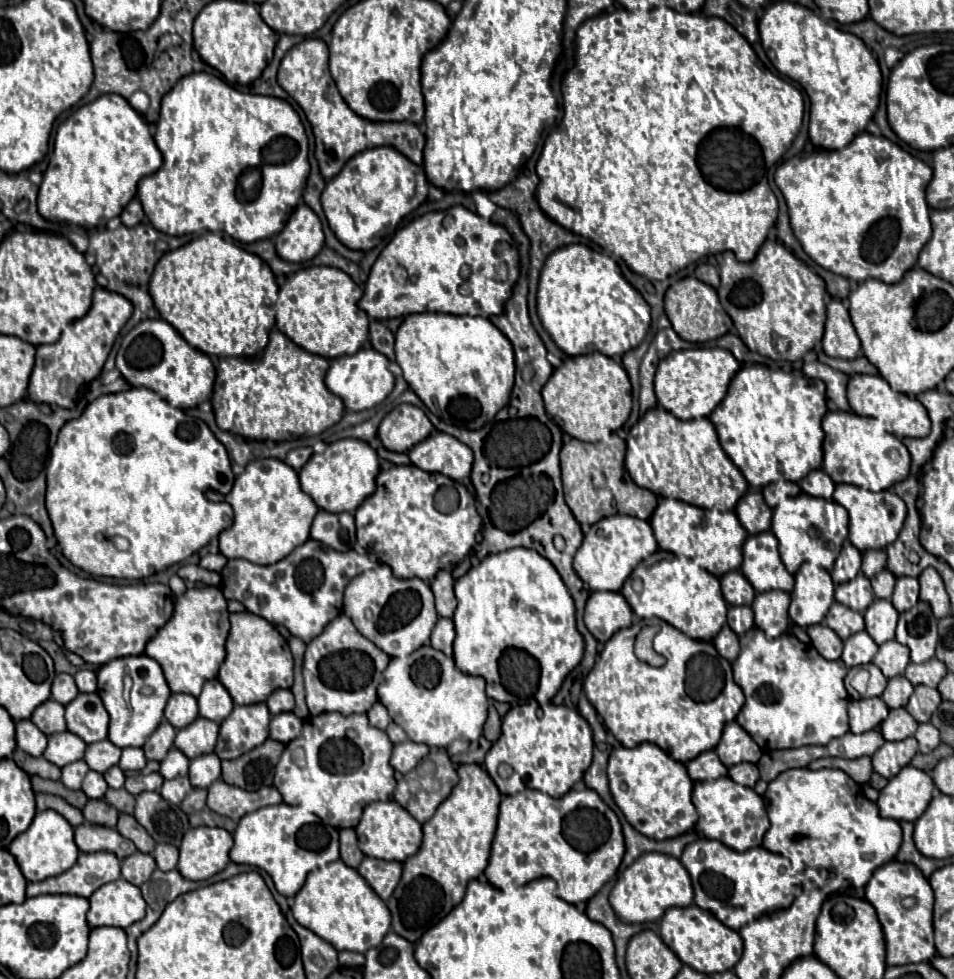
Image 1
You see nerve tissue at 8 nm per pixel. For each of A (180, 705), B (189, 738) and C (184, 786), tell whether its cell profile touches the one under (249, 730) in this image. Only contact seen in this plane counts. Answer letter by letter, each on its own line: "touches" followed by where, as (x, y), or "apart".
A: apart
B: touches (217, 738)
C: apart

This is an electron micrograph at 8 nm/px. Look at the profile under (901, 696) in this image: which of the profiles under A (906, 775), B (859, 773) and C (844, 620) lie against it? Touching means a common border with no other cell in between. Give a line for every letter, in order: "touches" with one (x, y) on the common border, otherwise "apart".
A: apart
B: apart
C: apart

